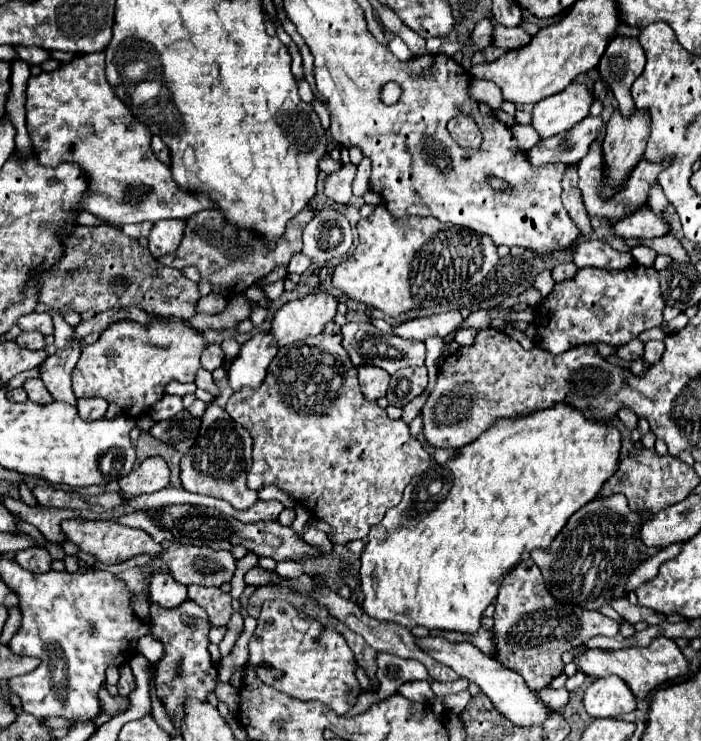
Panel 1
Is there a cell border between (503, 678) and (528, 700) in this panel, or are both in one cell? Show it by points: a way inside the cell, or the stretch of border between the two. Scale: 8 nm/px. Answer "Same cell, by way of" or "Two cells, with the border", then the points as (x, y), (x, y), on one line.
Same cell, by way of (512, 695)

